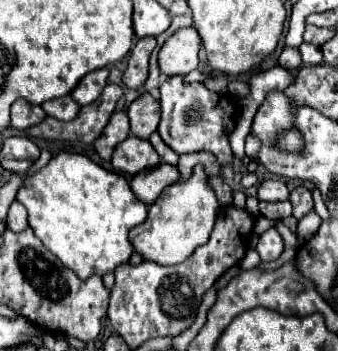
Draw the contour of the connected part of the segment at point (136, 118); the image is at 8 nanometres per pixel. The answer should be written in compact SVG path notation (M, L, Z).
M149 93L139 95L127 109L131 119L131 133L139 139L149 139L153 131L157 131L159 125L159 101L155 101Z

